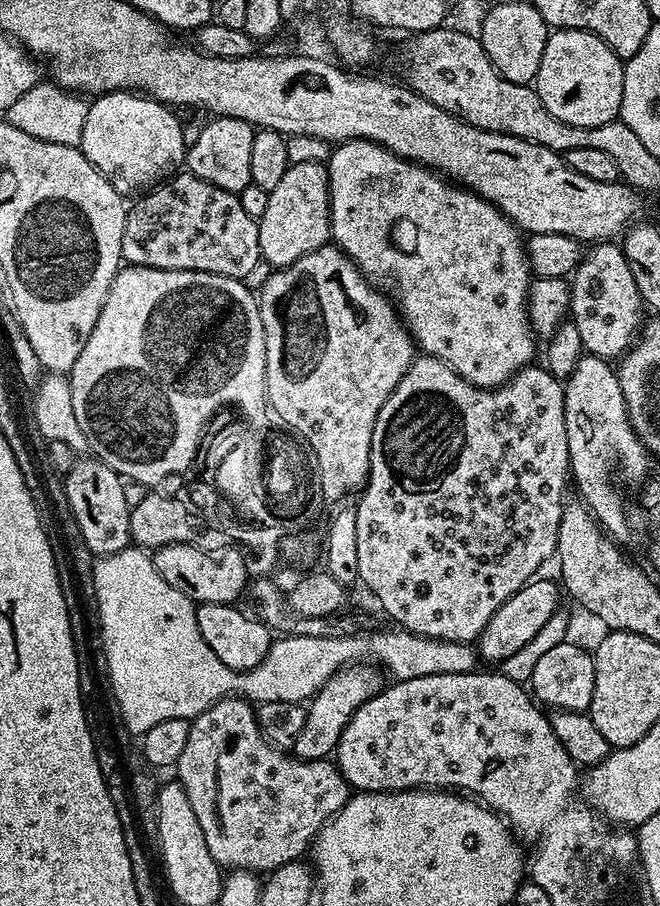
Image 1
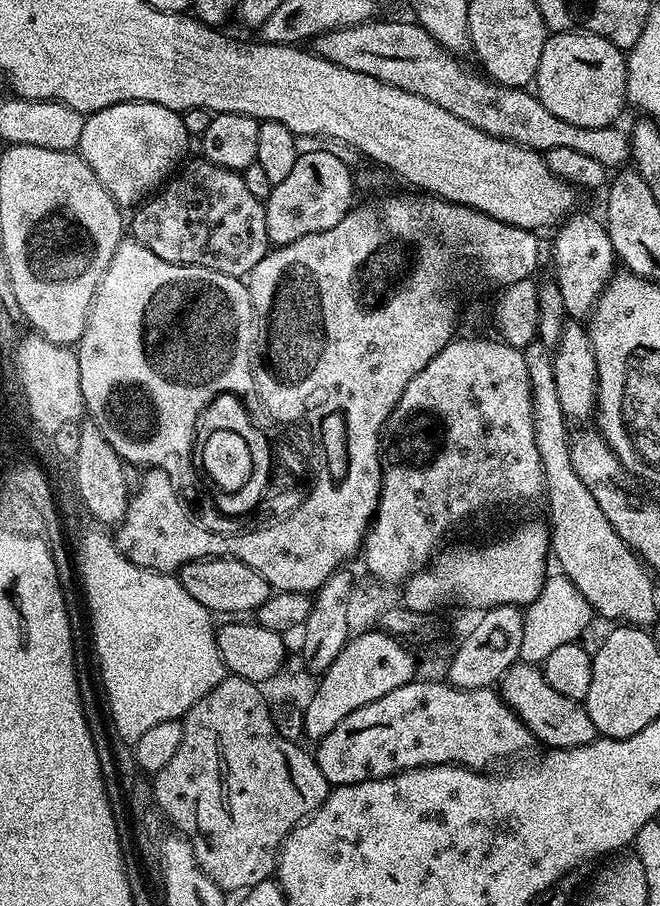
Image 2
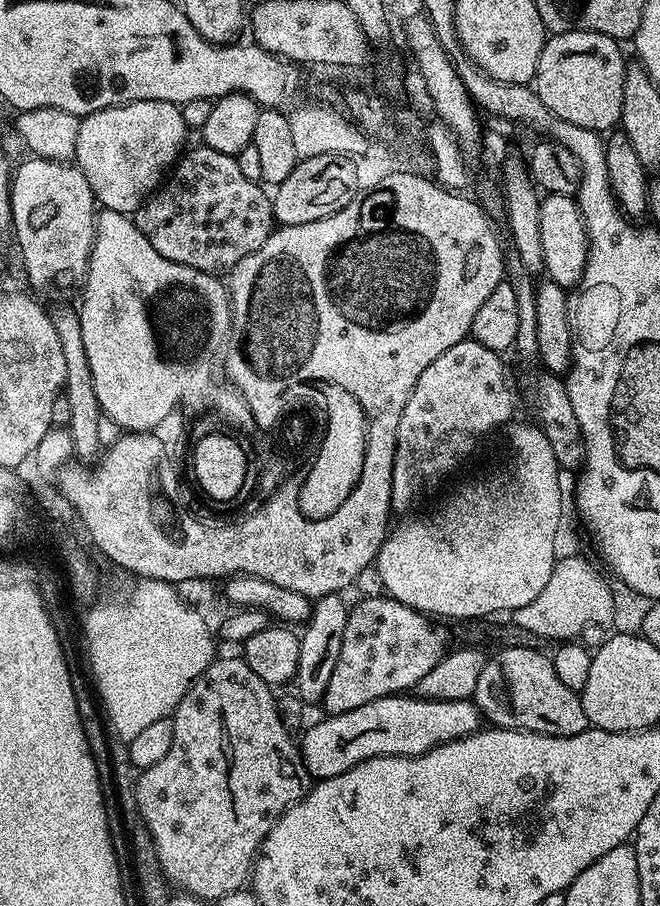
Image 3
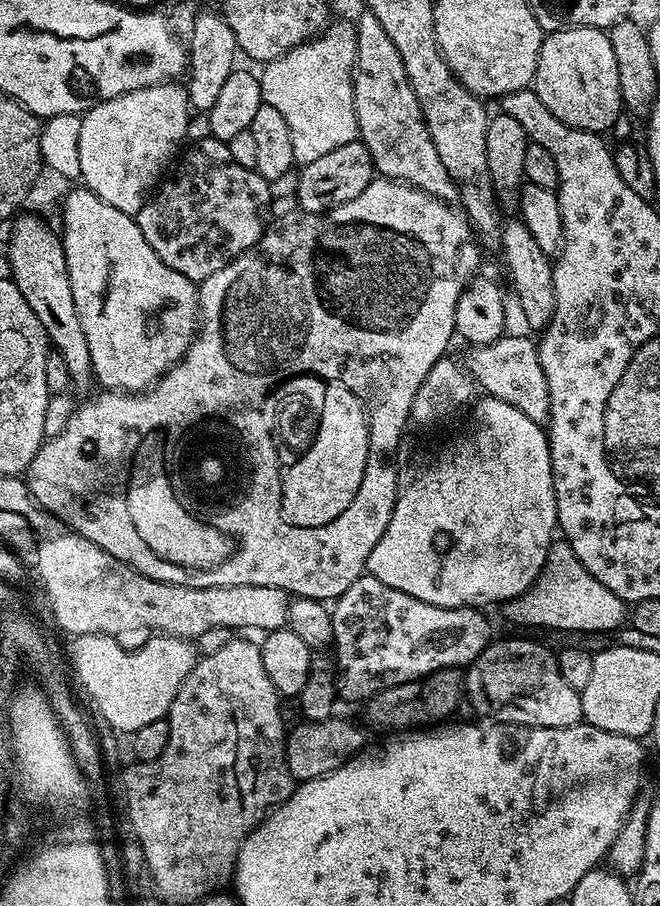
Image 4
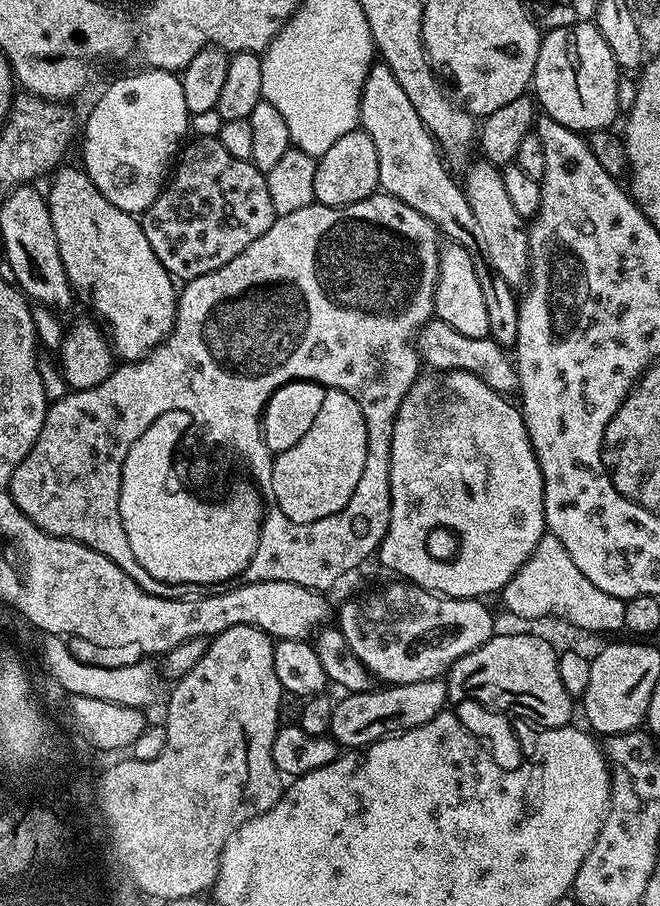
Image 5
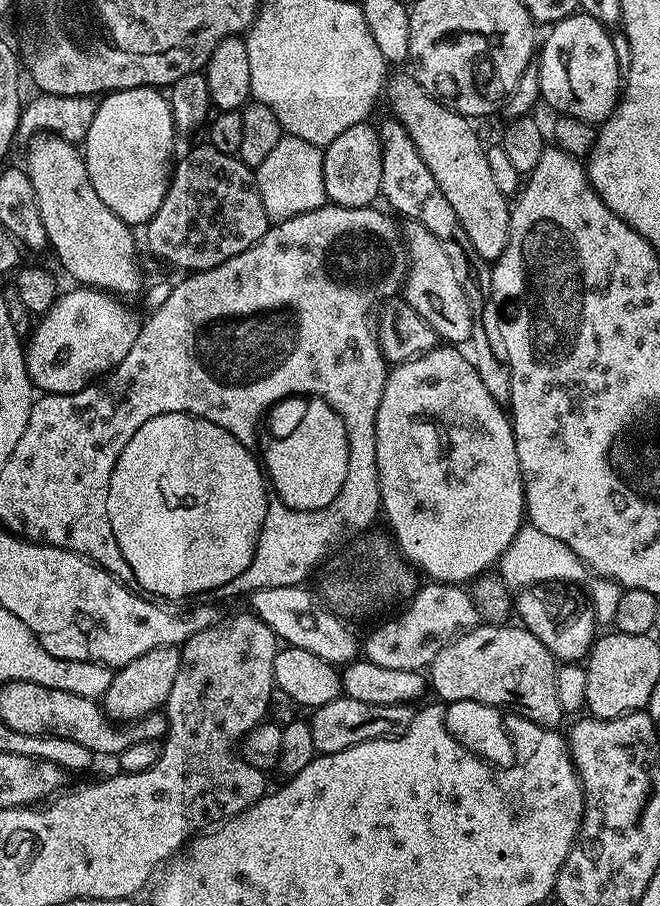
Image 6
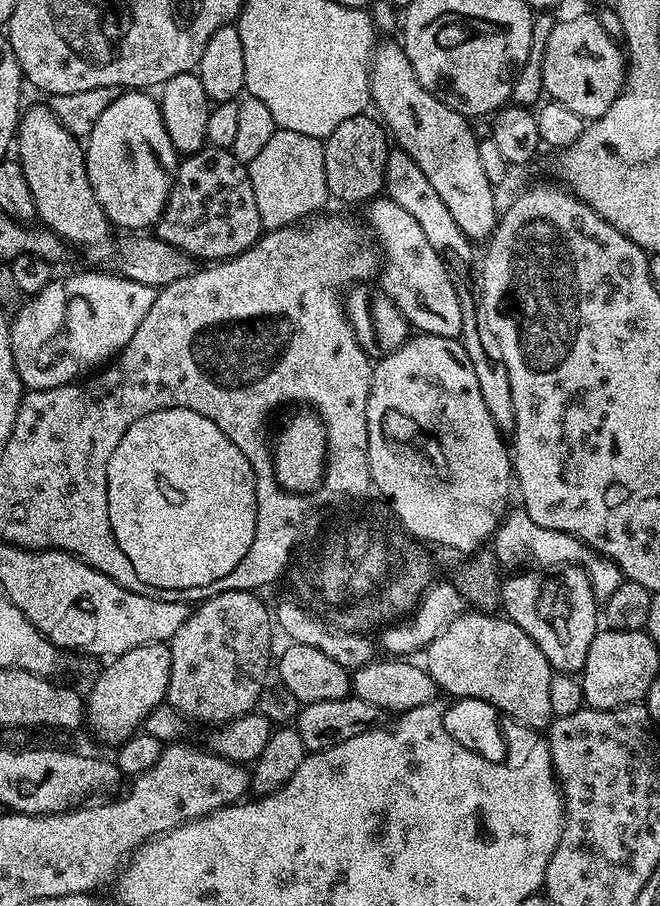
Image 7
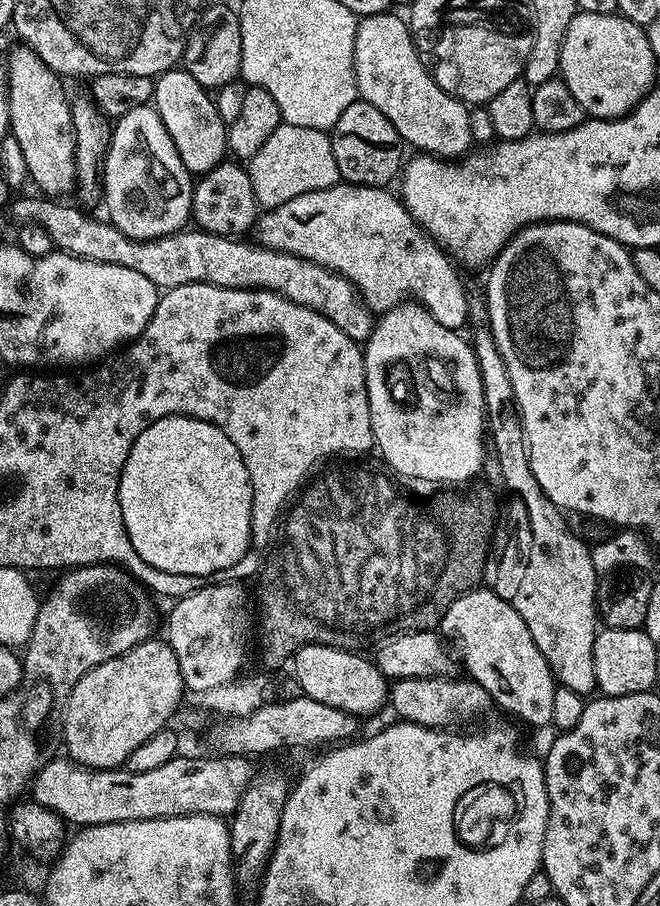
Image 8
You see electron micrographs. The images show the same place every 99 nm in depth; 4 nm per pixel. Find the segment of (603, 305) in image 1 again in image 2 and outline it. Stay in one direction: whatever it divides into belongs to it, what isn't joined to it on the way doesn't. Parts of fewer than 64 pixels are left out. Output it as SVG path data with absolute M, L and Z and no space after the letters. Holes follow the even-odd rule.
M573 215L563 221L555 232L556 241L550 244L550 264L552 260L552 268L556 271L554 279L569 317L580 322L591 317L597 300L612 283L612 277L618 268L616 251L605 225L592 216Z

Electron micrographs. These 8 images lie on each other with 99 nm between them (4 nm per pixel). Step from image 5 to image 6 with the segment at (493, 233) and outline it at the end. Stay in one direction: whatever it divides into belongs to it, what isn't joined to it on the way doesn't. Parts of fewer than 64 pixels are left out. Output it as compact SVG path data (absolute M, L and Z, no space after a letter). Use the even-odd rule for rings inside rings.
M408 74L387 85L386 100L387 96L392 103L391 113L410 134L418 154L422 154L422 162L426 162L430 174L434 174L438 190L446 194L446 202L450 202L454 214L458 214L458 222L462 222L470 242L474 242L474 250L478 250L484 260L495 262L506 250L508 242L512 217L510 200L494 183L486 144L480 141L479 134L472 129L473 121L469 117L459 116L441 100L433 98Z

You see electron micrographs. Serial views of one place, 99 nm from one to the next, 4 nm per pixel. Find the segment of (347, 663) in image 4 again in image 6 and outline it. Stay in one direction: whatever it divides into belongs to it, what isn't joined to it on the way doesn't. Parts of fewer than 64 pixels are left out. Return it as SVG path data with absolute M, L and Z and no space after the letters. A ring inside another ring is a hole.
M428 582L424 585L425 588L417 587L407 603L392 614L397 616L389 615L384 618L389 620L381 619L381 624L362 640L363 655L370 663L390 670L419 672L427 669L432 659L458 636L477 627L476 607L467 587L439 582Z

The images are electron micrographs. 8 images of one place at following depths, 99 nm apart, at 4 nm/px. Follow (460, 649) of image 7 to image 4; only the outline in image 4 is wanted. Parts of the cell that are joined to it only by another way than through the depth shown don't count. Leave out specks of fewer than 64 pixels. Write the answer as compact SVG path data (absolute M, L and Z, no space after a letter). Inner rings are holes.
M500 640L467 665L464 678L464 696L472 703L477 717L489 712L504 726L525 728L565 728L584 720L580 693L562 679L556 653L534 640Z

